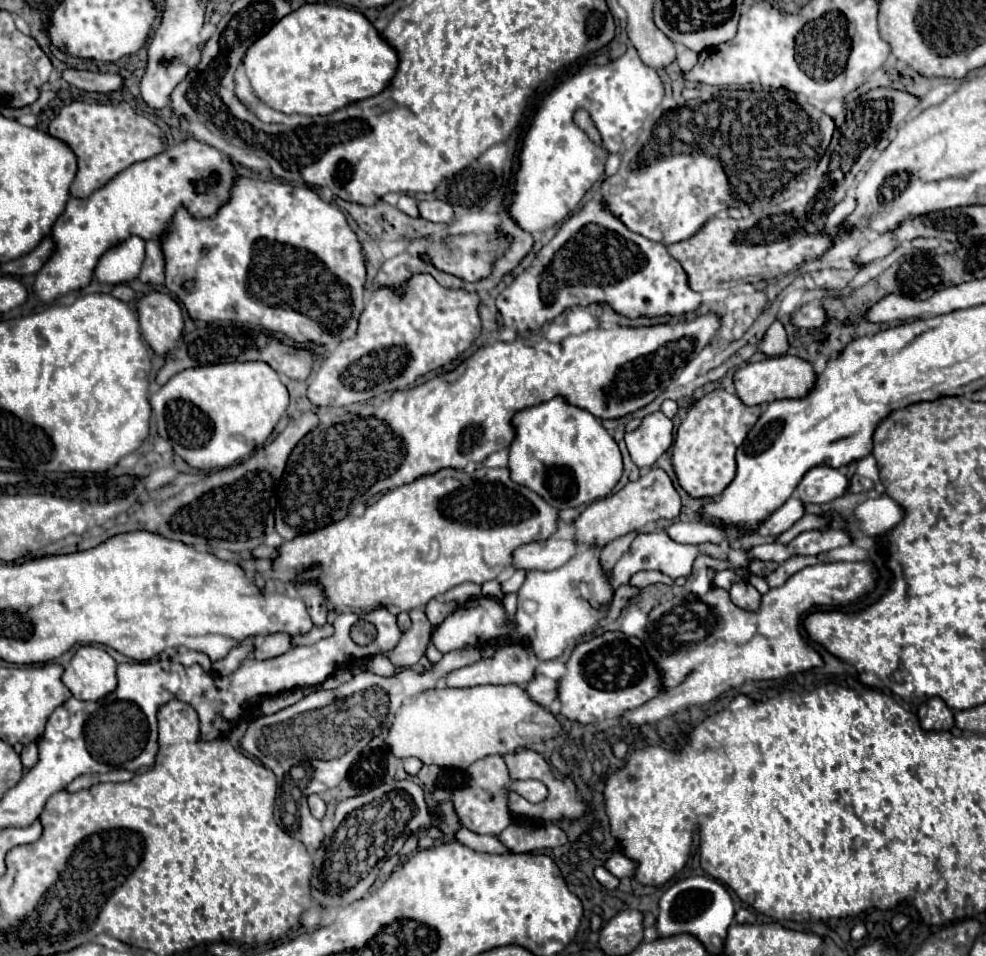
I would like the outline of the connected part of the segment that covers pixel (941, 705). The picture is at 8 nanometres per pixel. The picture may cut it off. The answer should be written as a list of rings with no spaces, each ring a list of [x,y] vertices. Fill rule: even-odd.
[[[929,698],[921,704],[921,708],[917,710],[917,716],[921,720],[921,728],[923,730],[951,730],[951,726],[955,724],[953,720],[953,712],[945,706],[945,702],[941,698]]]

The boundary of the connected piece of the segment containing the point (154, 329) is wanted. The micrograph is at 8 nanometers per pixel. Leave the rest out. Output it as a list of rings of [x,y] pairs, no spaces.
[[[149,292],[137,304],[141,334],[157,356],[175,348],[183,334],[183,314],[173,298],[161,292]]]

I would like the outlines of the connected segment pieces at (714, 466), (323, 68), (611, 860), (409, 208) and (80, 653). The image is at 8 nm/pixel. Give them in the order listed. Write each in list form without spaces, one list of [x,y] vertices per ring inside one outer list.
[[[713,390],[697,400],[673,442],[673,468],[681,488],[693,498],[719,496],[735,478],[735,452],[761,416],[761,406],[745,406],[737,394]]]
[[[303,4],[281,18],[263,38],[249,46],[245,54],[245,72],[259,98],[279,112],[307,116],[325,116],[351,102],[379,94],[395,76],[397,64],[397,50],[383,40],[383,36],[361,12],[335,4]]]
[[[613,852],[605,862],[603,866],[615,874],[617,878],[623,878],[623,876],[633,876],[635,874],[635,862],[629,860],[623,852]]]
[[[401,196],[399,202],[397,202],[397,208],[399,208],[401,212],[405,212],[407,216],[411,216],[411,218],[417,218],[417,216],[419,216],[419,214],[417,214],[417,200],[413,200],[413,198],[409,198],[409,196]]]
[[[81,646],[65,668],[63,684],[79,700],[99,700],[117,688],[117,662],[97,646]]]

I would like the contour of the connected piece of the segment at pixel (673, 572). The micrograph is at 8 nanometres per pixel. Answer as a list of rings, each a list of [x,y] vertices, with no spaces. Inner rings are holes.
[[[653,530],[653,532],[649,532],[649,534],[639,534],[639,536],[633,540],[629,552],[625,552],[625,554],[619,558],[619,562],[615,564],[611,584],[613,584],[613,588],[619,588],[621,584],[627,584],[629,578],[631,578],[635,572],[639,572],[639,570],[659,570],[659,572],[667,574],[669,578],[673,578],[673,580],[677,580],[677,578],[681,578],[681,576],[687,578],[687,576],[693,574],[693,562],[695,562],[695,558],[697,558],[697,554],[707,554],[707,556],[711,554],[713,558],[719,558],[719,560],[725,560],[725,558],[727,558],[725,548],[719,546],[719,544],[703,544],[703,546],[679,544],[679,542],[671,540],[663,530]]]

